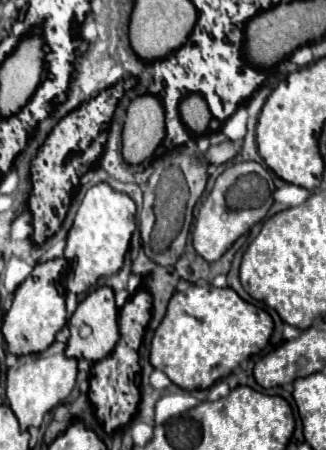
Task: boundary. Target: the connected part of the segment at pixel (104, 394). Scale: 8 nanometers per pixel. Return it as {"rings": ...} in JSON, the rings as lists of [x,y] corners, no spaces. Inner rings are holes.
{"rings":[[[138,288],[120,308],[120,340],[116,348],[106,358],[92,364],[88,396],[92,406],[96,408],[96,418],[102,420],[106,432],[114,432],[126,426],[138,410],[138,402],[140,402],[140,390],[136,386],[136,374],[140,370],[138,350],[142,344],[146,324],[150,322],[150,310],[152,310],[150,292],[146,288]]]}

